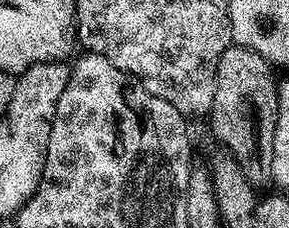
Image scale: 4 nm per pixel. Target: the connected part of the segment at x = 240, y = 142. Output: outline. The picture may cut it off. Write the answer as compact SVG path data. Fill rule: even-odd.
M235 44L222 51L222 59L218 59L214 103L210 110L210 118L212 117L210 133L219 144L225 146L231 156L236 157L238 164L244 161L246 165L251 165L253 159L248 154L254 148L252 136L260 125L259 119L256 118L258 107L250 103L248 97L244 97L244 93L252 93L252 89L256 89L256 81L260 81L260 73L264 73L264 66L267 64L268 61L262 56Z

